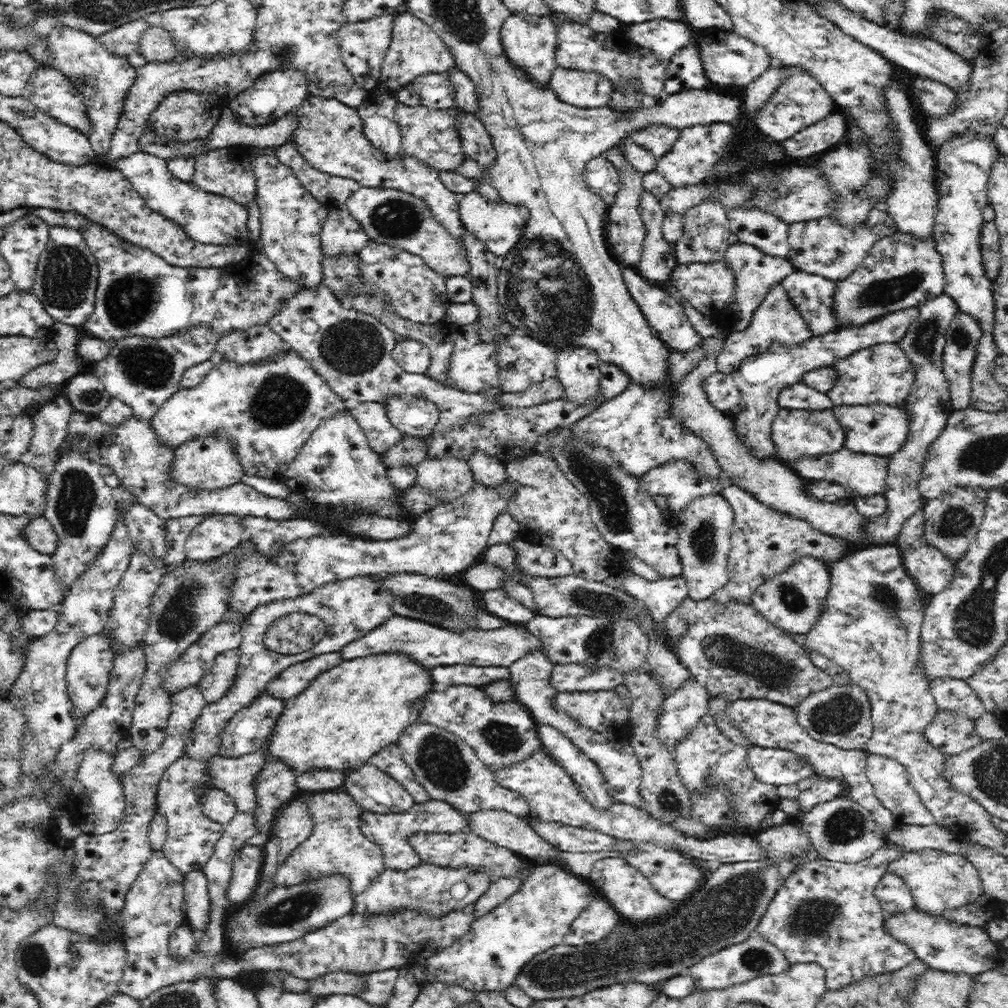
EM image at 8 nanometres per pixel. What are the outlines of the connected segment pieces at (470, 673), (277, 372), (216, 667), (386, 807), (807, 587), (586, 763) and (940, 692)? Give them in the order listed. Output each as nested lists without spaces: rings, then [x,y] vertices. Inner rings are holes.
[[[442,664],[432,668],[432,678],[436,682],[434,690],[446,688],[448,684],[472,684],[473,687],[487,685],[495,681],[509,680],[509,667],[504,665],[475,665],[475,664]]]
[[[282,346],[264,360],[248,364],[241,364],[236,360],[224,360],[220,364],[215,364],[200,384],[192,388],[180,387],[151,420],[162,440],[174,445],[174,448],[200,433],[216,431],[230,433],[236,439],[246,473],[277,478],[278,473],[283,471],[296,456],[298,449],[316,425],[330,416],[336,408],[344,407],[342,404],[343,400],[300,352],[292,347]]]
[[[240,647],[229,648],[214,657],[207,677],[199,680],[198,687],[207,703],[222,698],[234,682],[240,660]]]
[[[370,764],[347,772],[343,787],[364,810],[378,814],[408,812],[416,803],[396,780]]]
[[[804,556],[796,560],[792,568],[788,568],[784,574],[778,574],[776,578],[762,584],[756,594],[752,596],[752,605],[760,611],[772,625],[785,630],[788,634],[807,634],[820,620],[826,608],[826,600],[832,586],[830,566],[822,564],[811,556]]]
[[[542,722],[537,723],[536,731],[543,750],[580,786],[584,795],[598,807],[608,806],[612,798],[604,789],[604,777],[586,754],[557,728]]]
[[[938,675],[930,684],[931,693],[940,709],[960,712],[972,719],[982,716],[986,711],[980,697],[968,684],[967,679],[954,675]]]

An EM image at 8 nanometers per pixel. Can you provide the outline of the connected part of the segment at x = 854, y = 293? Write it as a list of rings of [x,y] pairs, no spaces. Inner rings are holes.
[[[898,228],[892,229],[892,232],[888,232],[888,236],[880,236],[880,240],[872,244],[868,256],[864,256],[863,264],[860,264],[850,277],[840,281],[836,310],[840,321],[845,325],[864,324],[887,312],[918,307],[926,300],[943,294],[945,290],[943,262],[940,252],[935,250],[931,236],[916,236],[912,233],[901,232]]]

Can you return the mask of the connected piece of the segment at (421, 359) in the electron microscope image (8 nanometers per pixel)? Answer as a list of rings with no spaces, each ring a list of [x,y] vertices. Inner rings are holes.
[[[397,337],[392,357],[403,370],[418,376],[425,375],[431,365],[429,348],[419,340]]]

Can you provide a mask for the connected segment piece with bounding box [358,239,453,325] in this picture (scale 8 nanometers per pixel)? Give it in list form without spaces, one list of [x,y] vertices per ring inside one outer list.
[[[372,239],[358,253],[365,275],[370,277],[370,287],[380,288],[387,294],[393,308],[412,322],[438,324],[451,302],[446,284],[446,277],[428,267],[428,264],[417,255],[405,252],[402,247],[382,244]]]

